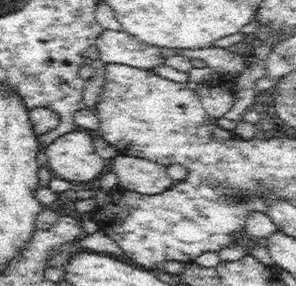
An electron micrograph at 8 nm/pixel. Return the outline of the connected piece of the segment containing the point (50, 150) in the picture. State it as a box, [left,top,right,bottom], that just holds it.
[46,130,105,184]

